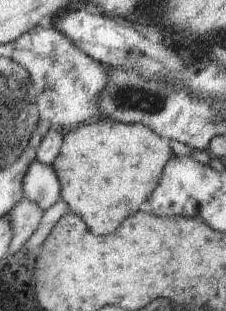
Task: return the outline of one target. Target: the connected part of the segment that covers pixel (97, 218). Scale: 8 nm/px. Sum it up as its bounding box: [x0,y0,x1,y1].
[50,117,172,236]

